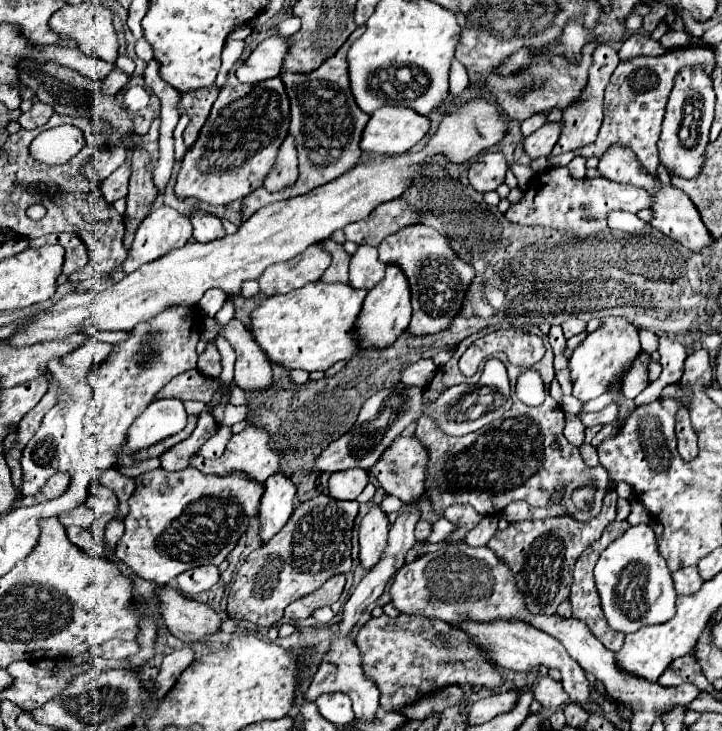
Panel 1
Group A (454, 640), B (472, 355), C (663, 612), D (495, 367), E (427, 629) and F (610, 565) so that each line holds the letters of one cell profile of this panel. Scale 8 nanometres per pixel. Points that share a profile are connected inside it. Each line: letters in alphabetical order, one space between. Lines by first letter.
A E
B
C F
D

